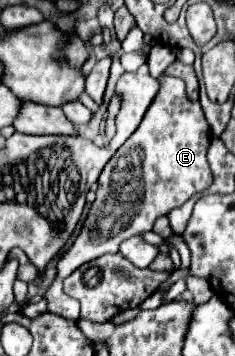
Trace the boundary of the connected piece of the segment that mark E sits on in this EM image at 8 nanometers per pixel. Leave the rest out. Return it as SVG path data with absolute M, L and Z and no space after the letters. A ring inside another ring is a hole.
M167 76L159 80L161 90L157 92L157 100L153 100L153 104L149 106L149 112L145 114L143 122L139 124L139 128L127 138L127 142L111 156L111 160L105 164L103 172L99 174L99 188L97 188L97 198L89 208L89 214L83 222L83 228L79 232L79 236L75 238L75 242L71 244L71 248L67 252L61 254L61 258L57 260L57 278L53 280L53 284L47 288L45 292L45 300L47 300L47 310L53 314L61 314L67 318L77 318L79 316L79 304L77 300L69 298L63 292L63 280L73 274L81 264L87 264L103 254L109 252L117 252L119 244L131 236L137 234L145 234L153 228L155 220L159 216L169 214L173 208L183 206L193 194L203 192L209 188L209 184L213 182L211 172L209 172L209 164L207 164L207 148L211 142L211 128L203 116L201 104L193 102L187 98L185 92L185 84L179 78ZM137 152L141 152L141 180L143 180L143 192L139 192L139 174L137 174Z

